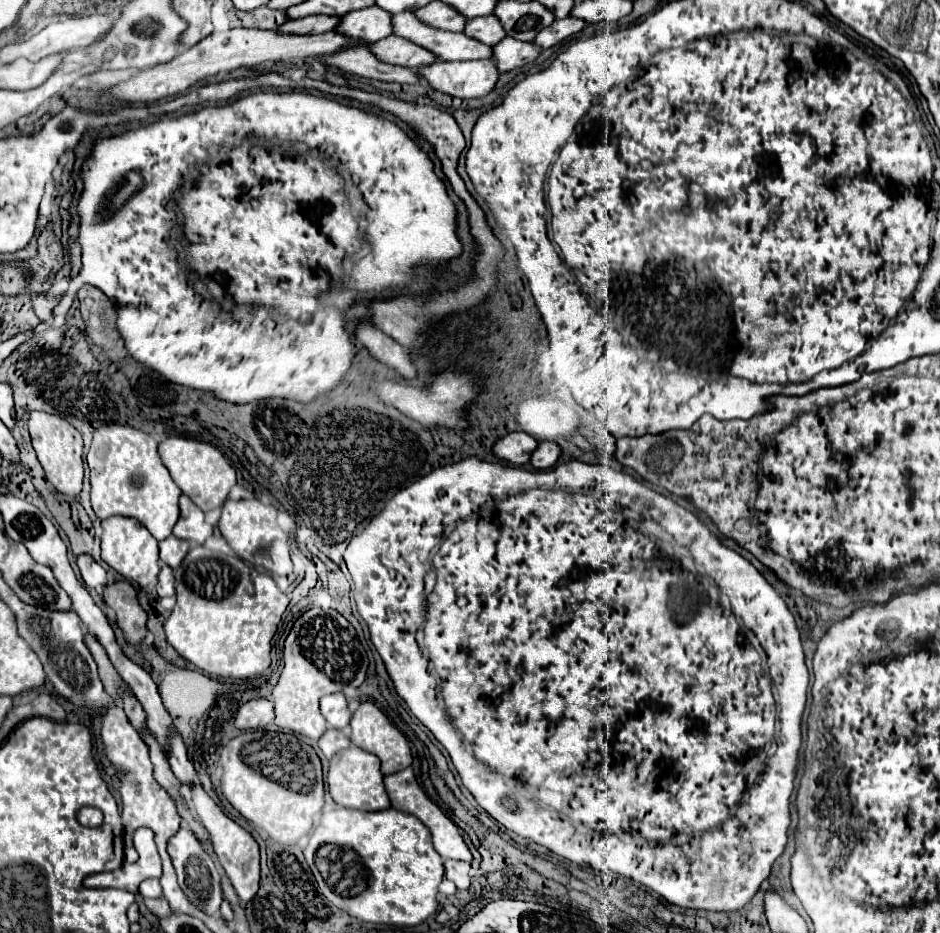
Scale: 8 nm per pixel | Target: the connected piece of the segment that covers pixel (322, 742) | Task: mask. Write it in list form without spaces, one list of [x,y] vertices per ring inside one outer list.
[[[351,721],[347,729],[327,729],[319,739],[319,749],[327,759],[331,759],[337,751],[347,747],[355,747],[351,743]]]

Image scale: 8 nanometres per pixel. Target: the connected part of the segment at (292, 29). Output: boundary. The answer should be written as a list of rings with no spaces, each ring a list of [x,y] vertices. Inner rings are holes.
[[[313,15],[303,19],[289,19],[283,27],[277,27],[275,31],[287,31],[293,35],[317,35],[333,31],[339,23],[339,17],[327,17],[327,15]]]

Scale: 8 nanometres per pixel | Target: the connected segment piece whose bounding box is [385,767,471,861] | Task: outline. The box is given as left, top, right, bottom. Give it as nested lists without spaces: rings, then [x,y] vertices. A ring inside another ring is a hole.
[[[407,767],[403,771],[397,771],[393,775],[387,775],[385,777],[385,789],[387,789],[387,795],[391,799],[391,807],[397,809],[397,811],[403,811],[403,813],[411,813],[415,817],[421,819],[421,823],[431,831],[433,835],[433,845],[435,845],[435,851],[443,857],[443,859],[459,859],[459,861],[471,861],[471,851],[469,847],[465,845],[461,833],[459,833],[459,827],[425,795],[425,791],[419,787],[415,775],[413,775],[413,769]]]

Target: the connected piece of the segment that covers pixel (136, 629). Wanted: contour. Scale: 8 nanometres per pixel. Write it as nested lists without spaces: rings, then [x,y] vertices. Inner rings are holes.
[[[117,581],[103,587],[103,599],[117,613],[117,625],[123,629],[129,643],[139,643],[145,637],[147,615],[137,601],[137,591],[129,581]]]

